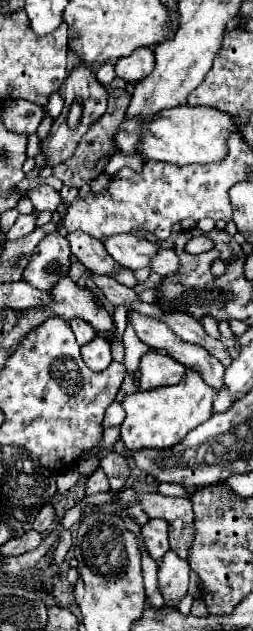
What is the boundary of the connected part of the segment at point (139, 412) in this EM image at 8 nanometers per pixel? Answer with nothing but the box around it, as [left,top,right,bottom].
[120,368,214,452]

